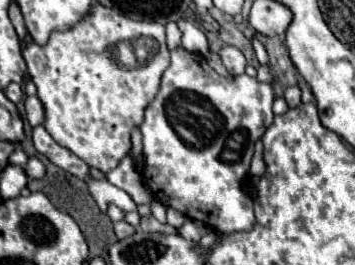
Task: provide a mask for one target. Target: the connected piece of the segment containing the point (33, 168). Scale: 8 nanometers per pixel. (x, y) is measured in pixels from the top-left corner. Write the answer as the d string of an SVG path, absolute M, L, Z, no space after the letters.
M31 156L25 166L25 172L29 178L43 178L43 172L47 172L47 170L43 168L43 162L37 156Z

